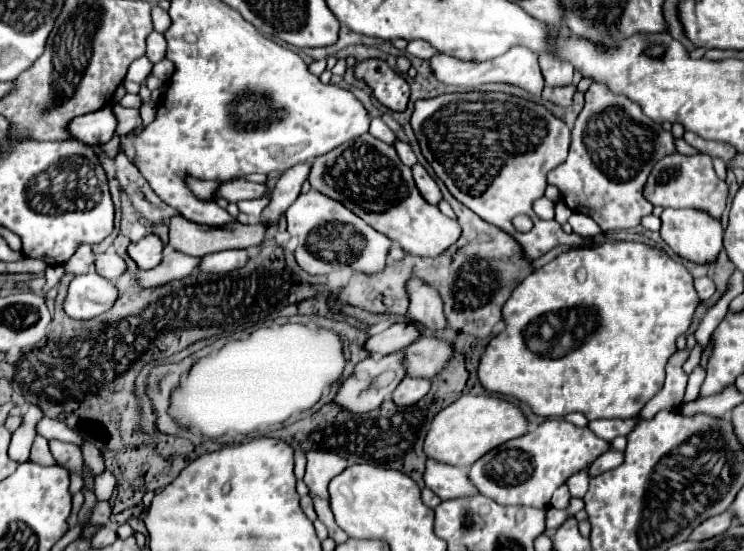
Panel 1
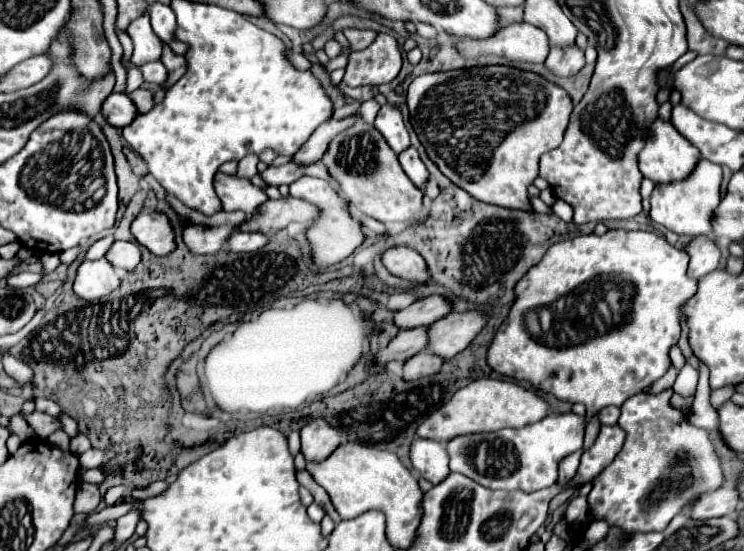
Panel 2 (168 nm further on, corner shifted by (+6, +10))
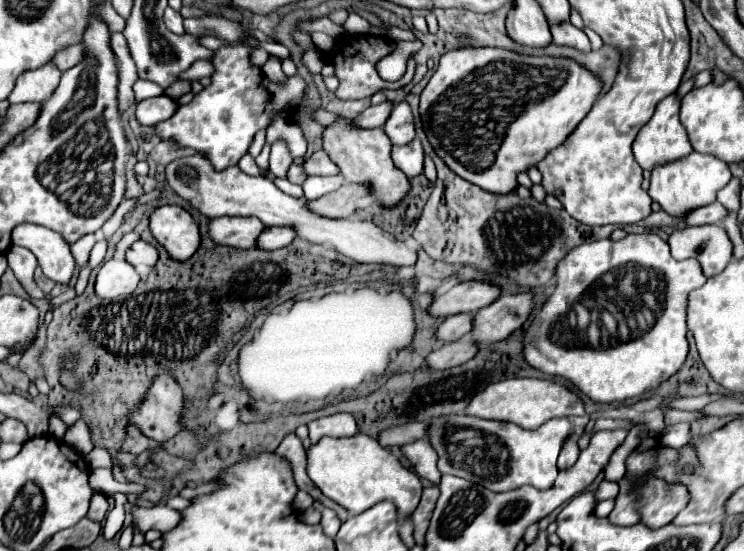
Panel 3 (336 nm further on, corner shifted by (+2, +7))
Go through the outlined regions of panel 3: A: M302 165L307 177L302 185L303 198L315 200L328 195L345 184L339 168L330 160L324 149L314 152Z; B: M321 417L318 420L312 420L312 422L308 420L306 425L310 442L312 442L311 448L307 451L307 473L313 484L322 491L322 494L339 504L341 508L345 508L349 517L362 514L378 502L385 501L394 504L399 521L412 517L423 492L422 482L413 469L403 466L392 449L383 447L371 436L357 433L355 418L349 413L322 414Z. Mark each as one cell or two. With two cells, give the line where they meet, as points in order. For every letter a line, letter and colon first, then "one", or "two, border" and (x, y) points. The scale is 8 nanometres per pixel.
A: two, border (338, 174), (325, 176), (309, 175), (307, 177)
B: two, border (357, 434), (345, 437), (326, 435), (312, 445)

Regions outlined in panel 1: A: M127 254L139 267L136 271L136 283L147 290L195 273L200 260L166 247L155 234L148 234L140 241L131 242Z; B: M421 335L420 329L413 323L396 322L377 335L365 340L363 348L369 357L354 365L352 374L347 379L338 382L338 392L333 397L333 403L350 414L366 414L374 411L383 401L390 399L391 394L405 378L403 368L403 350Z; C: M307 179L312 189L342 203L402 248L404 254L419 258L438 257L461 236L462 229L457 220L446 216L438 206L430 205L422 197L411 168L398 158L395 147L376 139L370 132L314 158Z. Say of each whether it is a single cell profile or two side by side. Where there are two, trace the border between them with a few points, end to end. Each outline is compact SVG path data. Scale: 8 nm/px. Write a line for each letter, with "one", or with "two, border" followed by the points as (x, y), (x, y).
A: two, border (166, 247), (162, 251), (158, 264), (152, 268), (139, 269)
B: two, border (402, 351), (398, 350), (387, 354), (369, 356)
C: one

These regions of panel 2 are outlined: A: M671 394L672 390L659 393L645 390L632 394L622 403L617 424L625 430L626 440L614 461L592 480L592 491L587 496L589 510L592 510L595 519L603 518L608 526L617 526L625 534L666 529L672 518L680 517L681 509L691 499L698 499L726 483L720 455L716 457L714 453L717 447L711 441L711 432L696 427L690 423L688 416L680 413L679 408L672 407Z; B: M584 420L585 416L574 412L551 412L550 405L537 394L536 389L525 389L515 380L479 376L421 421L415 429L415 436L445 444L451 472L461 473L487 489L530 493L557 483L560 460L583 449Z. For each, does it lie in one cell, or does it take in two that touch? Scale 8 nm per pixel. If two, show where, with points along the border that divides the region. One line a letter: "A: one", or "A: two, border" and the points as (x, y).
A: one
B: two, border (551, 413), (536, 422), (517, 428), (504, 427), (491, 431), (461, 433), (444, 443)

